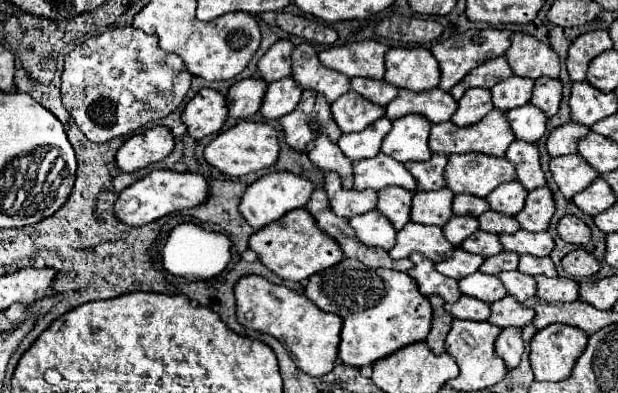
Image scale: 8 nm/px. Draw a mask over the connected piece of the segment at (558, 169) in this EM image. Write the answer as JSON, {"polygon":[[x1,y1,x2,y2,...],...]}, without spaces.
{"polygon":[[579,154,551,158,551,174,567,200,585,190,593,178,597,178,597,172,591,170,591,166]]}

